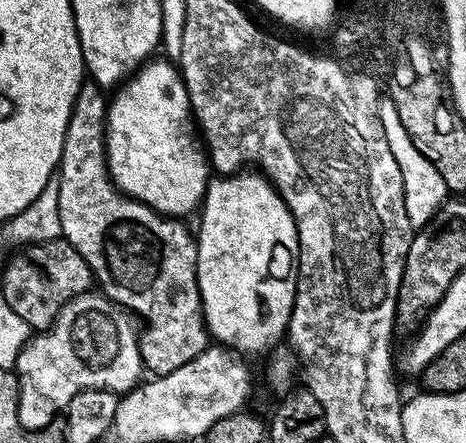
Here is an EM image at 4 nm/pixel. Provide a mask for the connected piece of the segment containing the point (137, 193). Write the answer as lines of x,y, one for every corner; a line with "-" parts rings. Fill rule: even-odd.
149,59
115,90
116,98
111,98
108,107
108,126
104,132
104,142
108,145
108,173
112,176
112,182
116,188
120,189
127,197
132,197
136,201
146,203
154,211
164,214
166,217
175,217
177,219
187,218
187,213
195,214
201,208
204,200
204,193
208,189
210,180
210,164
206,152
205,144
201,134
194,128
194,118
192,115
192,104
188,102
188,92
184,86
184,78
180,76
179,68
171,60
156,61

